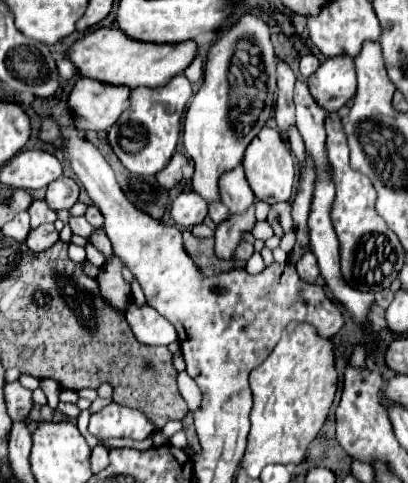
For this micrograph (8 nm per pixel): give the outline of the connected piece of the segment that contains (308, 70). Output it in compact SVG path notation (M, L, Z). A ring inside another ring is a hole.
M313 53L301 57L301 75L303 75L303 79L307 79L311 73L315 73L317 67L319 67L319 59Z

